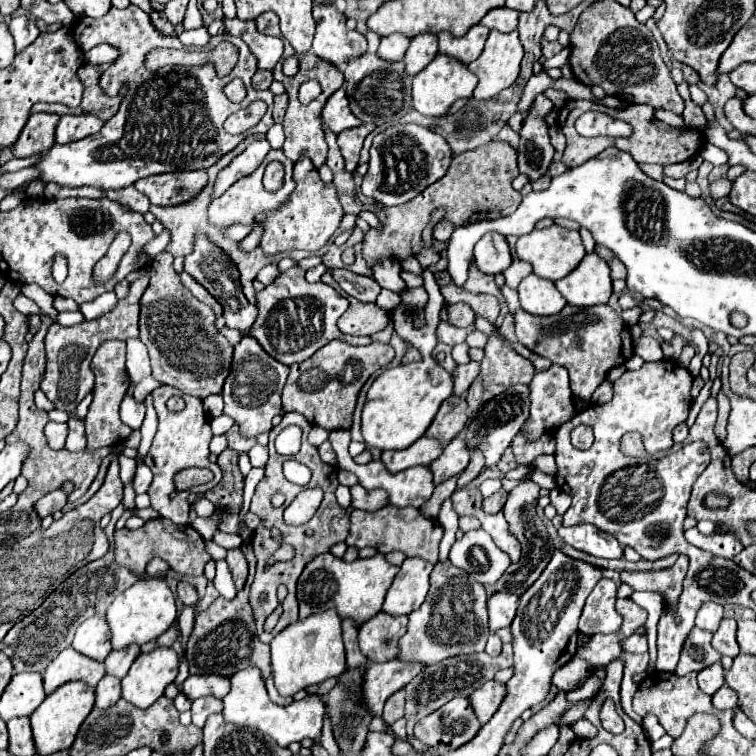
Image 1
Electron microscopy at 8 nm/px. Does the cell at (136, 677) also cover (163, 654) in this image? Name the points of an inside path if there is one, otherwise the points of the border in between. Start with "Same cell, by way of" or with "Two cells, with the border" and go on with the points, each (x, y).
Same cell, by way of (153, 671)

